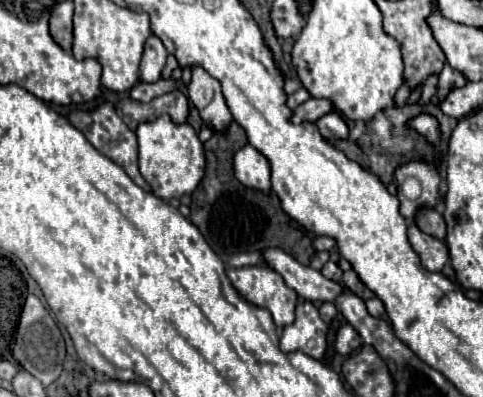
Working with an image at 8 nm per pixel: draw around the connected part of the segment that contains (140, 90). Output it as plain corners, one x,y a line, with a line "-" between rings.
159,80
155,84
145,84
145,82
139,82
131,88
131,98
137,100
137,102
151,102
153,98
169,92
175,88
175,80

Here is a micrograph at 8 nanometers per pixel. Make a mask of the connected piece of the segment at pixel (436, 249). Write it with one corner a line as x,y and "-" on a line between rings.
415,224
409,226
409,242
411,242
411,248
419,254
421,264
427,270
441,272
441,268
447,264
449,250
447,250
445,242
421,232

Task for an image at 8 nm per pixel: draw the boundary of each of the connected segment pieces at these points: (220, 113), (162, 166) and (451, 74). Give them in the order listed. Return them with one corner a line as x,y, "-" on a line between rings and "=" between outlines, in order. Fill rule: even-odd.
201,66
193,68
193,80
189,86
189,98
199,110
199,116
207,128
221,134
225,132
225,126
229,126
231,112
225,104
225,98
221,94
221,84
205,74
=
161,116
151,122
141,122
137,128
139,140
139,172
153,188
153,194
169,200
191,194
203,178
205,154
203,144
191,124
175,124
169,116
=
449,64
443,68
443,72
439,74
439,84
437,84
437,100
443,100
445,94
449,94
449,90
453,88
459,88
459,86
465,86
467,80
457,72
453,70

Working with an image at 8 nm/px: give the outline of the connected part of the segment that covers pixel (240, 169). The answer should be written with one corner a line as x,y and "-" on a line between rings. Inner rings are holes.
243,146
235,158
233,158
233,168
235,168
235,178
253,190
261,190
263,194
271,192
271,168
269,160
257,152
253,146

